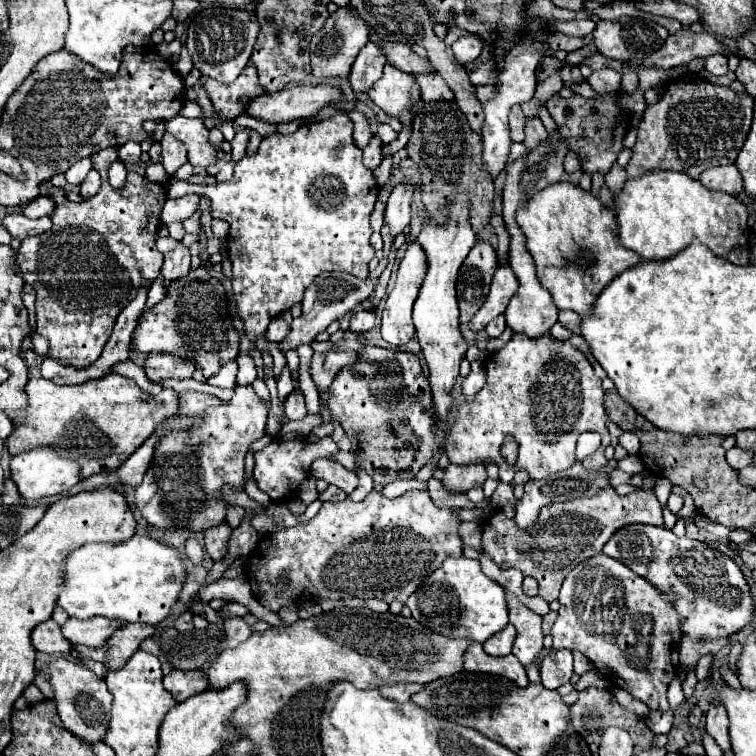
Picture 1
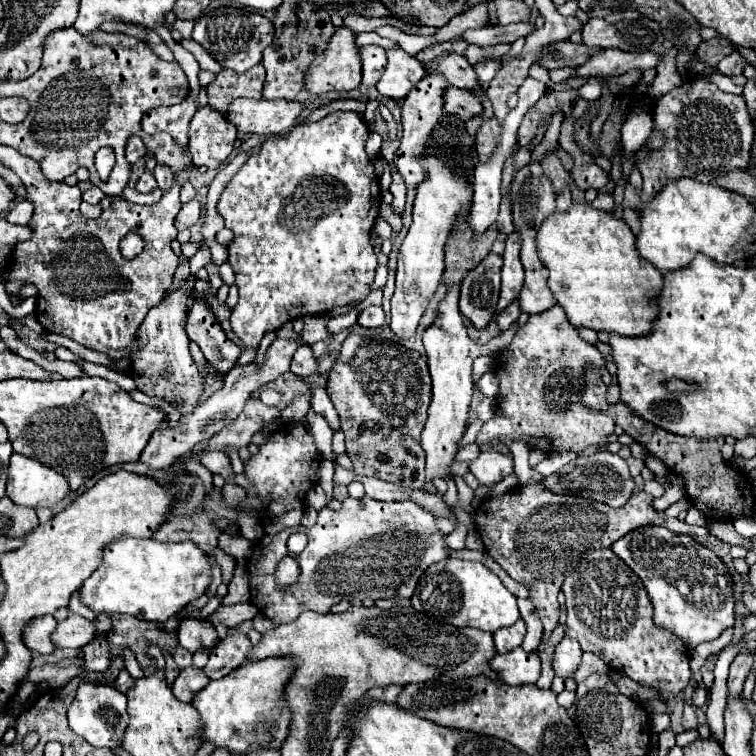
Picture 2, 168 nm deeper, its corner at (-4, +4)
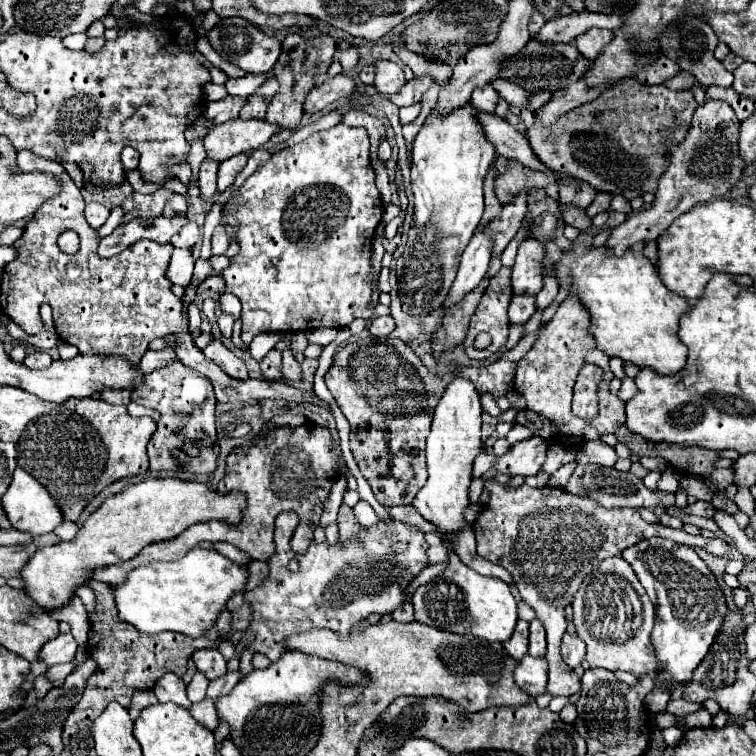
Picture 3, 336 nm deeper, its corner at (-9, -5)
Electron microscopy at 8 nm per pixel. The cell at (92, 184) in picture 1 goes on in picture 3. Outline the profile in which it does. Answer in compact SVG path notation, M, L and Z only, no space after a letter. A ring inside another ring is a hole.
M98 202L86 204L86 220L94 230L98 230L106 222L108 214L110 214L110 210L104 204L98 204Z

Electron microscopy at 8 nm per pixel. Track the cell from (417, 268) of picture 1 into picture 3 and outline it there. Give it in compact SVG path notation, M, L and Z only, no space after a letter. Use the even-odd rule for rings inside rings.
M470 102L450 114L438 114L438 106L434 106L414 140L410 174L414 222L404 252L396 260L398 294L402 308L412 308L410 314L422 314L424 308L442 306L456 278L460 256L484 212L482 184L496 158L496 150L490 146L486 134L482 134L482 126L474 118L476 112Z

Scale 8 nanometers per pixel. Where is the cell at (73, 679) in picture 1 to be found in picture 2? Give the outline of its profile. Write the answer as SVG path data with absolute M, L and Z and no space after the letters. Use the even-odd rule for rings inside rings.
M81 683L77 687L77 695L67 711L69 727L81 735L93 747L117 747L121 745L123 731L127 727L127 697L115 687L101 683Z

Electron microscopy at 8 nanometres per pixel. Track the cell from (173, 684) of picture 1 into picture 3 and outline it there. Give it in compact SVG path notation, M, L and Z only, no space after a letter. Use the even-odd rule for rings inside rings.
M204 698L202 702L192 704L190 714L192 714L192 716L196 718L196 722L202 724L204 728L208 728L208 730L212 730L212 732L218 728L220 718L218 718L218 712L216 712L216 702L214 702L214 700Z

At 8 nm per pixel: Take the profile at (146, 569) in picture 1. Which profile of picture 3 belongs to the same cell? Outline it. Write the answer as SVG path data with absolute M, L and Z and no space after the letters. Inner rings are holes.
M194 548L176 562L150 562L146 566L132 570L126 584L116 586L114 598L116 598L120 620L134 624L144 634L158 634L164 630L172 630L172 632L180 632L180 634L186 634L192 638L200 638L200 636L206 636L214 628L218 614L226 608L226 602L236 592L244 592L246 582L248 582L246 566L232 562L230 558L222 556L216 550Z

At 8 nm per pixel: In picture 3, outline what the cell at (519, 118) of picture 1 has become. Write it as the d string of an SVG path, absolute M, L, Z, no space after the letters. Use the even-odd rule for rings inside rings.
M628 78L606 88L596 100L560 116L558 122L548 128L540 122L534 122L526 130L526 136L536 156L552 170L584 180L598 192L610 192L612 196L620 194L626 200L632 200L644 192L656 192L658 180L668 168L668 152L664 148L664 140L672 138L682 142L682 138L686 138L696 106L698 104L690 92L676 92L666 86L646 86L634 78Z

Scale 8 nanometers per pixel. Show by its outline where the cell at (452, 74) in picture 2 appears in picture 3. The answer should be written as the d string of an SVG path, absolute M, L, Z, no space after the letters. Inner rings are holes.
M490 84L474 90L474 94L472 94L472 104L478 110L486 110L486 112L494 112L498 100L500 100L500 96L498 96L498 92Z

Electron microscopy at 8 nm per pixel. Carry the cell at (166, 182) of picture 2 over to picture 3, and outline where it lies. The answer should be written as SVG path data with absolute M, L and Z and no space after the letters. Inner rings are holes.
M174 194L170 200L168 200L168 204L166 204L166 208L164 208L164 216L166 218L174 218L174 216L184 216L186 214L186 200L180 196L180 194Z

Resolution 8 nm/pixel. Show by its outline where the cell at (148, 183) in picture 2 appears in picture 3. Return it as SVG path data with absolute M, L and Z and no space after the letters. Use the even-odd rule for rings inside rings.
M160 188L160 190L152 192L152 194L132 192L120 204L120 208L124 210L122 224L126 224L126 222L130 222L134 218L156 218L156 216L162 216L162 210L164 210L170 194L174 194L170 188Z

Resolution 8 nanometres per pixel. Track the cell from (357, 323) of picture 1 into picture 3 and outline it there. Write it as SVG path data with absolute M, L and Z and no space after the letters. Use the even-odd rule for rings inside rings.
M378 316L370 322L368 330L372 336L388 336L394 330L394 318L392 316Z

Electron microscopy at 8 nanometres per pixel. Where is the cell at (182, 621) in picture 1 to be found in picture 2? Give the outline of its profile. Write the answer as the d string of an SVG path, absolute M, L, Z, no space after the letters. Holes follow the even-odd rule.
M195 617L183 619L183 623L179 625L179 631L177 631L177 637L179 637L179 643L191 653L195 653L203 647L213 647L219 641L215 627L209 621L195 619Z

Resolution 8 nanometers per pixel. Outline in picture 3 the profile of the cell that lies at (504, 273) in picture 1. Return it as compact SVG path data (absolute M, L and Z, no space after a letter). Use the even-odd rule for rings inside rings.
M528 238L518 246L516 264L512 268L512 290L514 294L538 294L542 290L542 258L544 258L542 242Z

